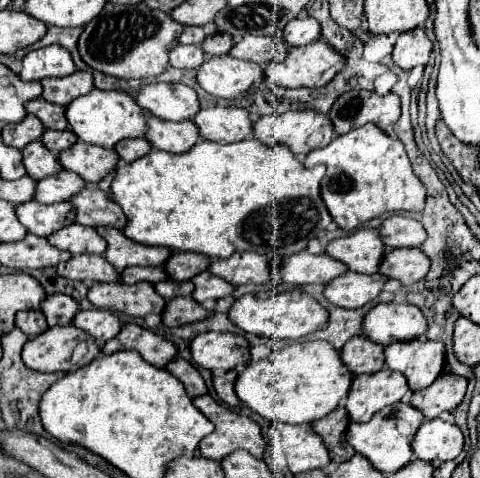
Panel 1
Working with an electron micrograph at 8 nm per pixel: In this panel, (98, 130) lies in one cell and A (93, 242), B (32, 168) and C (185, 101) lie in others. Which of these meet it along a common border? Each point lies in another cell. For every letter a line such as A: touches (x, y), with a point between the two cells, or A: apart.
A: apart
B: apart
C: touches (139, 106)

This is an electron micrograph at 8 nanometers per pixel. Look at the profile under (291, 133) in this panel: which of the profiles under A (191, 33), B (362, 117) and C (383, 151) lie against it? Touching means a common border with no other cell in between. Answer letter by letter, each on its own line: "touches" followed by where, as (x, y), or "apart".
A: apart
B: touches (331, 124)
C: touches (323, 146)

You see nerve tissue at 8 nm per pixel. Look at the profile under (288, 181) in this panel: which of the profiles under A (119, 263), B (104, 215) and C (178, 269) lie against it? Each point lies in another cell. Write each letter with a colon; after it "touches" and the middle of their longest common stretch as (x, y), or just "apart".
A: touches (143, 243)
B: touches (119, 207)
C: touches (192, 252)

